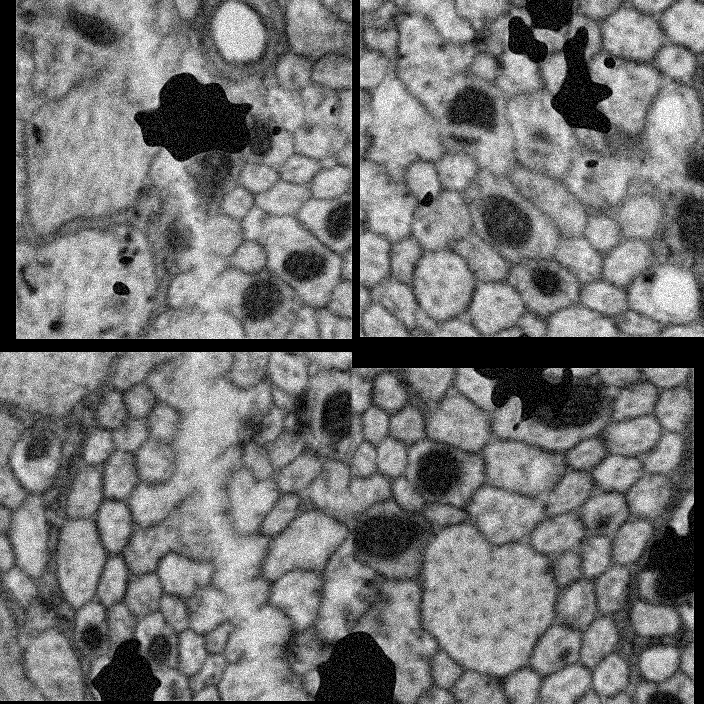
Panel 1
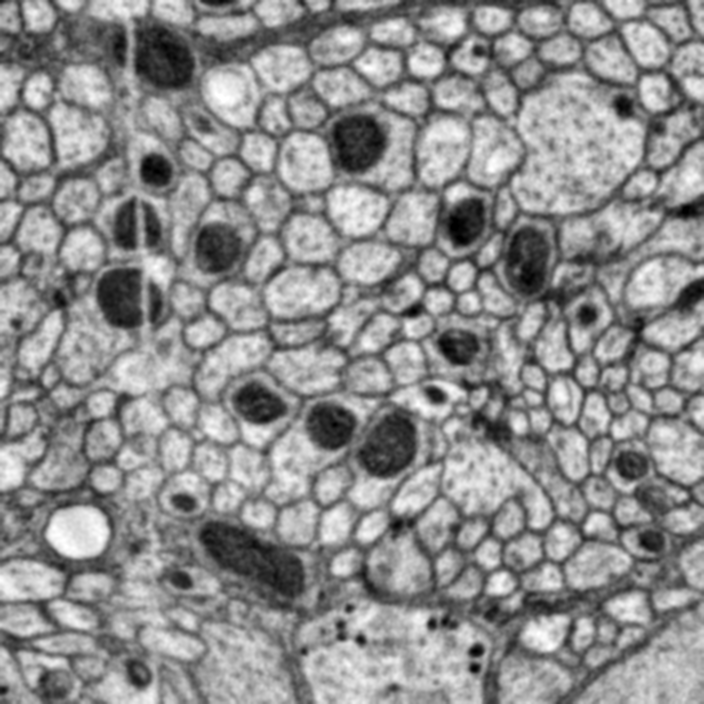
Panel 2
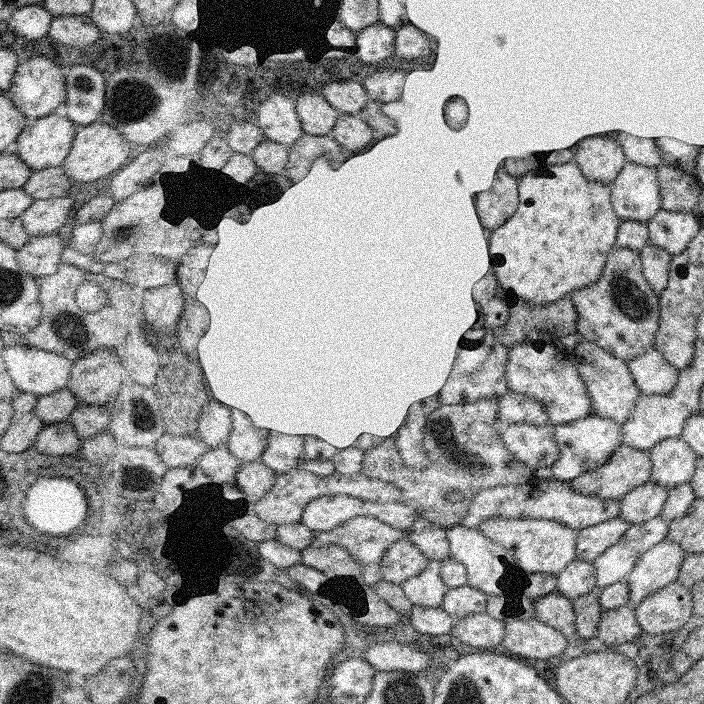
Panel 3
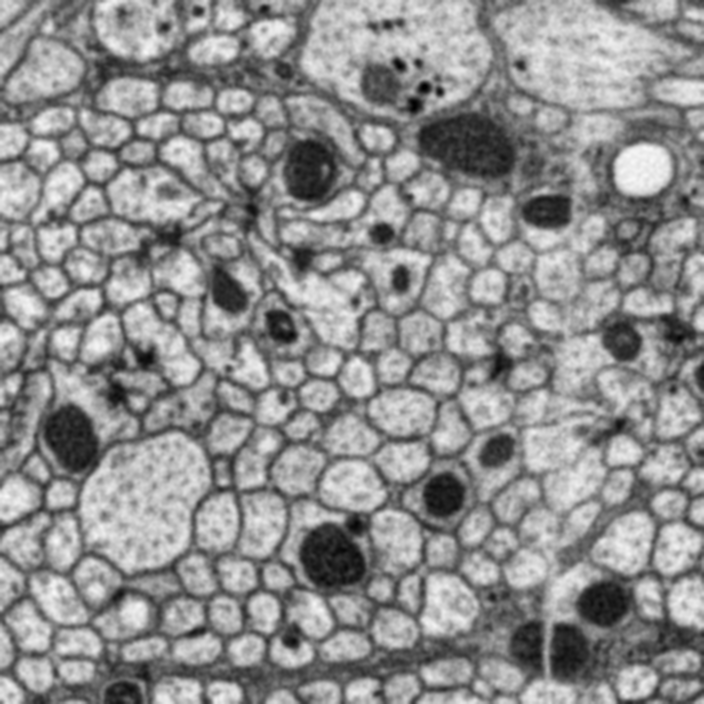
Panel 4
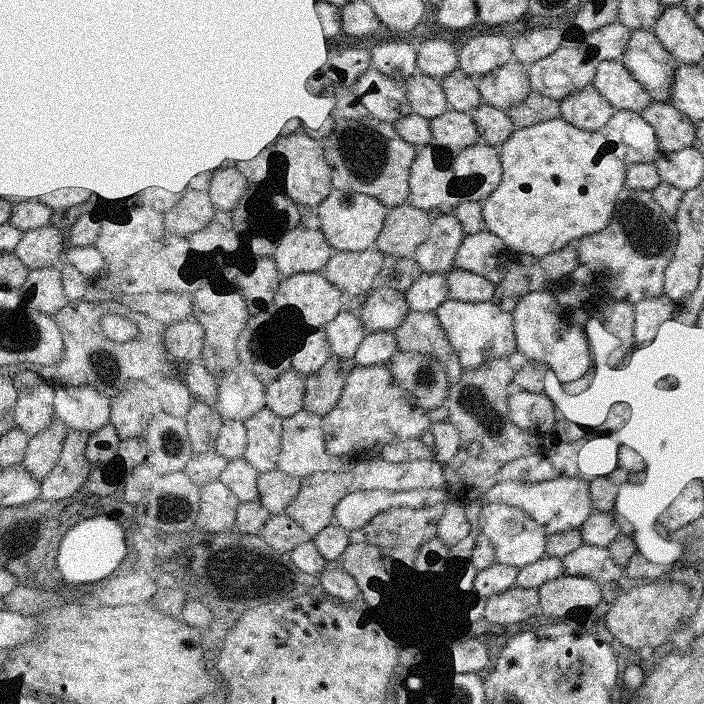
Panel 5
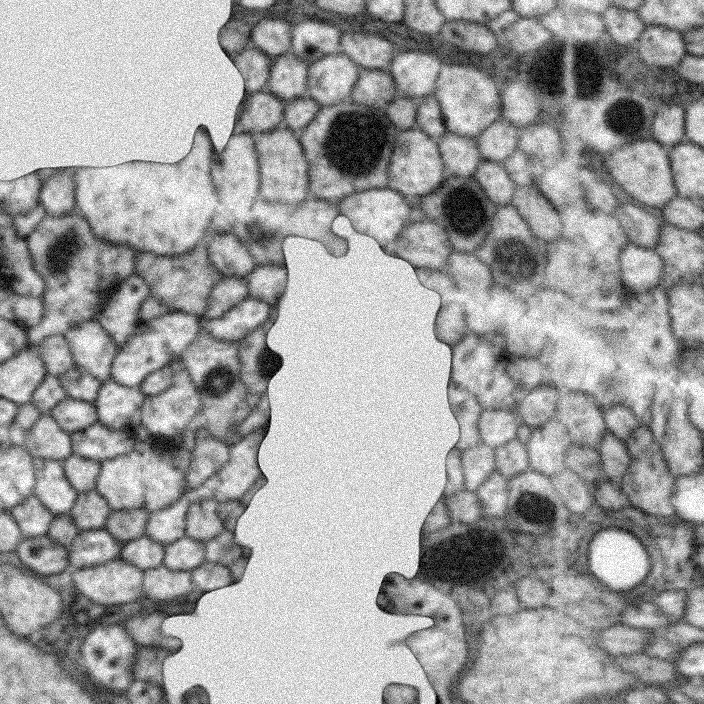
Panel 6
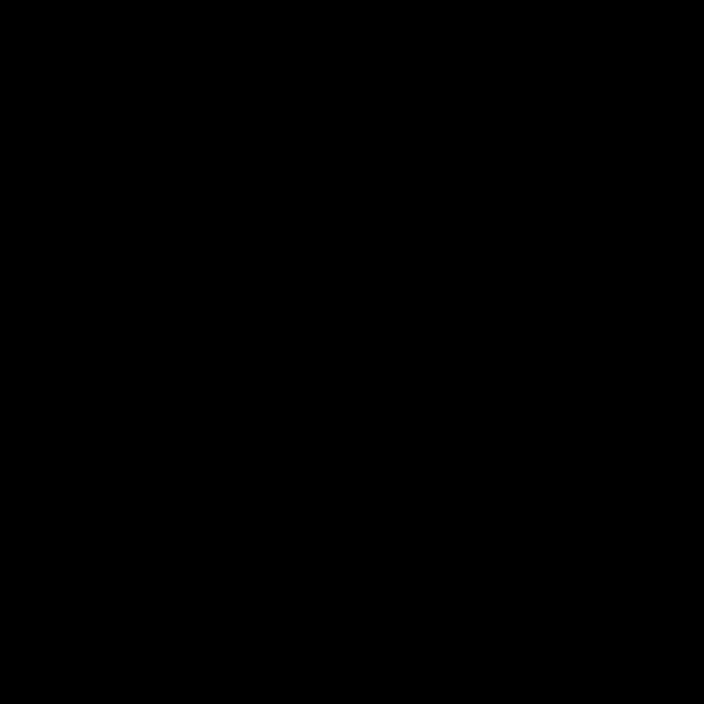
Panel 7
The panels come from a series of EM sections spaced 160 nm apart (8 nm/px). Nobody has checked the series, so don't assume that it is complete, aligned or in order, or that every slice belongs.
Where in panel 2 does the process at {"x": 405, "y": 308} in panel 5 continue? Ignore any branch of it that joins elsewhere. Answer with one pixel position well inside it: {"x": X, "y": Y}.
{"x": 402, "y": 297}

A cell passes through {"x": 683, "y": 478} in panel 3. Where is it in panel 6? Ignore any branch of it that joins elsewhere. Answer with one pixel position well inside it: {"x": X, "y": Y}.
{"x": 47, "y": 392}

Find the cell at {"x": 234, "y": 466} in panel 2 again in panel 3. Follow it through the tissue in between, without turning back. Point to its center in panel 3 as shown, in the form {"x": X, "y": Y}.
{"x": 222, "y": 467}

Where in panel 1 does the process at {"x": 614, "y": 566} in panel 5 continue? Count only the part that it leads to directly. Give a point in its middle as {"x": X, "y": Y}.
{"x": 112, "y": 588}

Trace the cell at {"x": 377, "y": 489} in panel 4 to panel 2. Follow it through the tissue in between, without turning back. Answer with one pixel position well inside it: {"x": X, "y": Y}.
{"x": 359, "y": 211}

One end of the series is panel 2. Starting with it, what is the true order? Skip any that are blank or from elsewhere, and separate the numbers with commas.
2, 1, 6, 4, 5, 3

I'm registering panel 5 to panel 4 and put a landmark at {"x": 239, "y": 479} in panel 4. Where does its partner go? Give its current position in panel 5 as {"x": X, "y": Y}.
{"x": 461, "y": 211}

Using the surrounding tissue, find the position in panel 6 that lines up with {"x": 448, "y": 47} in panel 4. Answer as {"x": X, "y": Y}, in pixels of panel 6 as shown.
{"x": 441, "y": 651}

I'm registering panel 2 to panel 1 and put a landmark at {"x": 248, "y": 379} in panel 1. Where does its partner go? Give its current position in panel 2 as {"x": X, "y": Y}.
{"x": 447, "y": 442}

